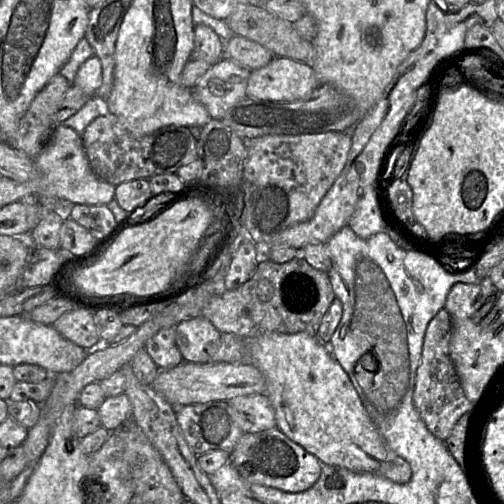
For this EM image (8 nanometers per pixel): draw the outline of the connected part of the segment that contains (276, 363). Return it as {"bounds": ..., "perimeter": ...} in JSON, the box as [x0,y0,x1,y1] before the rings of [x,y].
{"bounds":[243,332,411,484],"perimeter":[[[270,332],[243,338],[248,340],[252,364],[265,377],[265,394],[274,408],[277,427],[288,438],[316,456],[322,464],[341,466],[355,472],[375,473],[399,484],[411,479],[410,464],[388,448],[362,404],[349,375],[333,356],[328,344],[308,332]]]}

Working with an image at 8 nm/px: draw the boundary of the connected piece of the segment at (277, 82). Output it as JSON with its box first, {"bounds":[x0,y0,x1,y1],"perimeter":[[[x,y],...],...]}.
{"bounds":[246,57,321,102],"perimeter":[[[274,57],[266,66],[251,70],[246,98],[273,102],[307,99],[321,84],[311,66],[286,57]]]}

